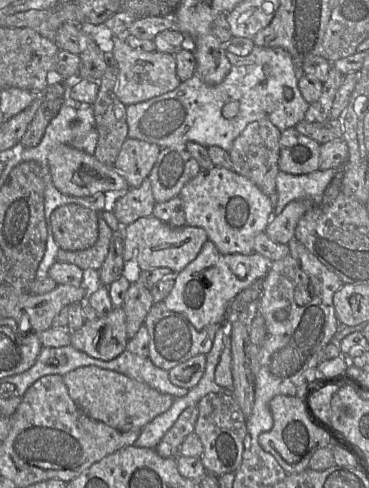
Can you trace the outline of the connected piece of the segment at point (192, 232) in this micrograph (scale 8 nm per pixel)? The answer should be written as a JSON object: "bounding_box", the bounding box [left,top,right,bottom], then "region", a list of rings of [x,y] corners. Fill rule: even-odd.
{"bounding_box":[123,215,207,273],"region":[[[153,215],[141,217],[123,228],[124,260],[136,271],[167,267],[178,273],[198,256],[207,240],[202,227],[171,226]]]}

